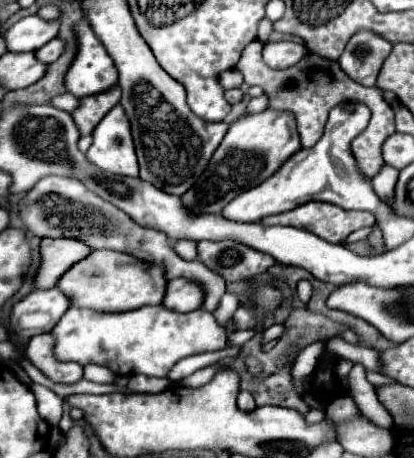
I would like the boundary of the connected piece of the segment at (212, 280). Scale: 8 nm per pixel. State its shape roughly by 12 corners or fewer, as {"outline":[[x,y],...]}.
{"outline":[[46,176],[18,202],[30,234],[78,238],[202,282],[212,312],[224,280],[182,260],[78,178]]}

